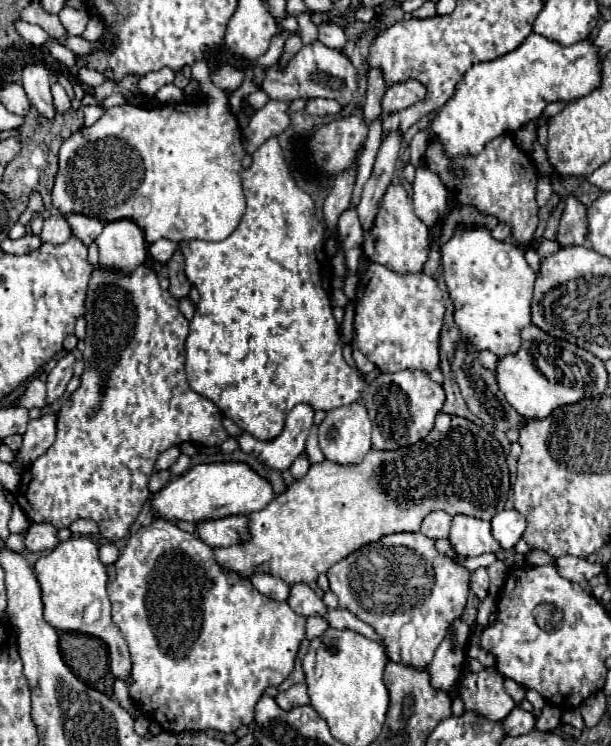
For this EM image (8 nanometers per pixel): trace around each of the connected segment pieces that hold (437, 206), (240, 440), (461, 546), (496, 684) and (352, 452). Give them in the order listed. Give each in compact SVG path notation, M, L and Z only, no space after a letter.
M425 166L417 168L413 182L413 210L429 228L449 212L447 188L441 184L439 176Z
M297 404L287 414L285 430L275 440L261 442L255 440L251 434L243 432L237 436L237 444L243 452L253 454L267 466L283 472L305 450L305 438L311 426L313 426L313 408L309 404Z
M453 516L449 542L461 556L481 556L485 552L497 552L501 546L491 534L491 524L473 516Z
M485 668L479 674L469 672L463 680L461 698L465 710L473 710L487 720L503 720L513 708L513 698L503 688L503 676L495 668Z
M355 402L327 412L325 420L319 424L319 448L323 456L335 464L359 464L371 450L371 420L367 416L367 408Z

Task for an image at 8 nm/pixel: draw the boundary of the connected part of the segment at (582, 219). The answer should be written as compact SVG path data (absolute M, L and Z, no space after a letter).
M569 196L565 202L565 212L561 216L555 240L561 248L583 246L585 234L587 234L587 206L583 206L577 198Z

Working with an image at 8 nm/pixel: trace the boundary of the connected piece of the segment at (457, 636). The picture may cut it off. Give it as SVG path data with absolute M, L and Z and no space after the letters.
M459 618L453 620L447 628L447 636L439 644L431 664L429 664L429 674L431 674L431 684L441 690L449 690L461 672L461 664L465 660L465 650L467 650L467 640L471 634L471 626Z

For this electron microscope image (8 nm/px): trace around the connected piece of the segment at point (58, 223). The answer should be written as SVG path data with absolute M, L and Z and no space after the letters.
M61 214L49 216L49 218L45 220L45 224L43 224L43 230L41 230L39 238L41 238L43 242L55 244L55 246L67 242L67 240L71 238L71 228L69 228L65 216L61 216Z

